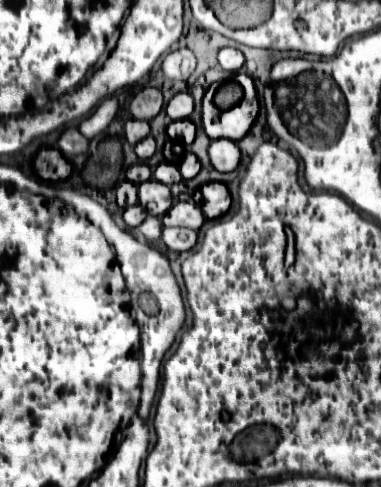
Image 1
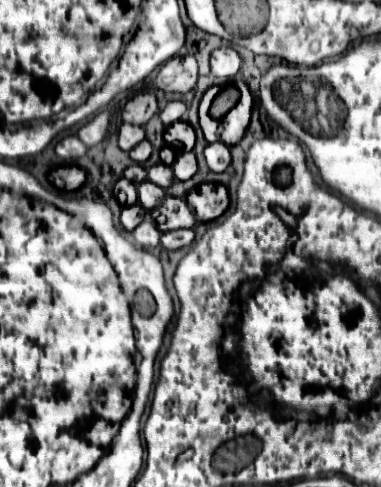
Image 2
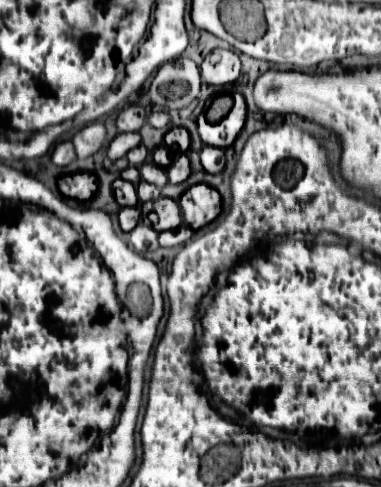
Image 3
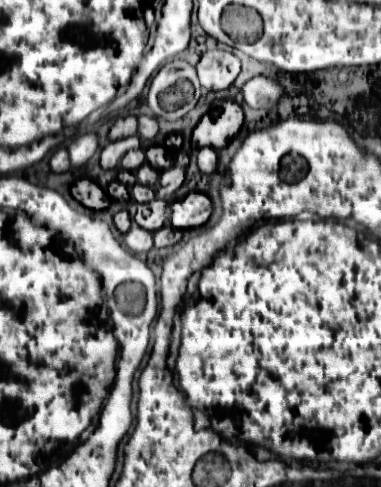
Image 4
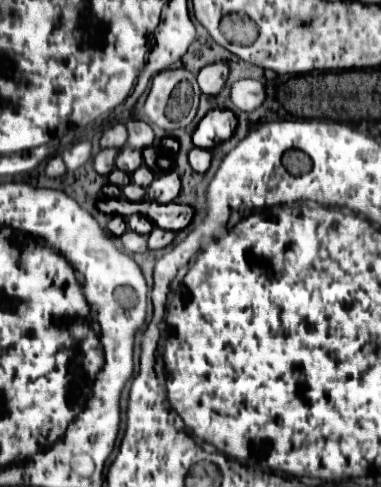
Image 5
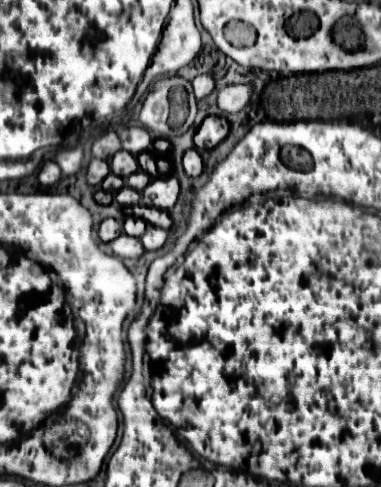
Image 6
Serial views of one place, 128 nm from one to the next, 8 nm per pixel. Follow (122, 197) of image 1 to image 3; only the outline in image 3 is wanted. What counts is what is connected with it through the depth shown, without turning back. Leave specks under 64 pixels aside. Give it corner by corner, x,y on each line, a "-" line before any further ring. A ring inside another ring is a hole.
118,178
118,180
114,180
112,190
114,190
116,202
118,202
120,206
136,206
136,204
138,204
136,188
134,188
130,182
126,182
126,180

